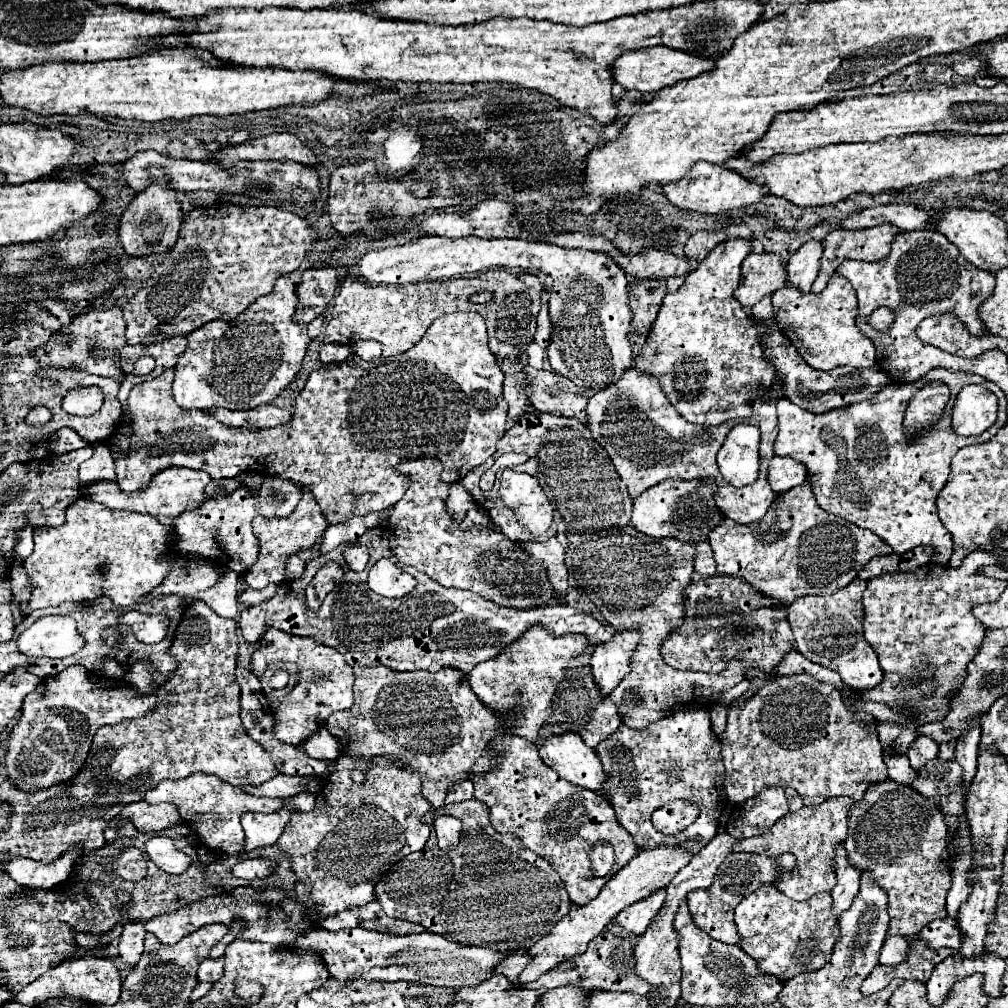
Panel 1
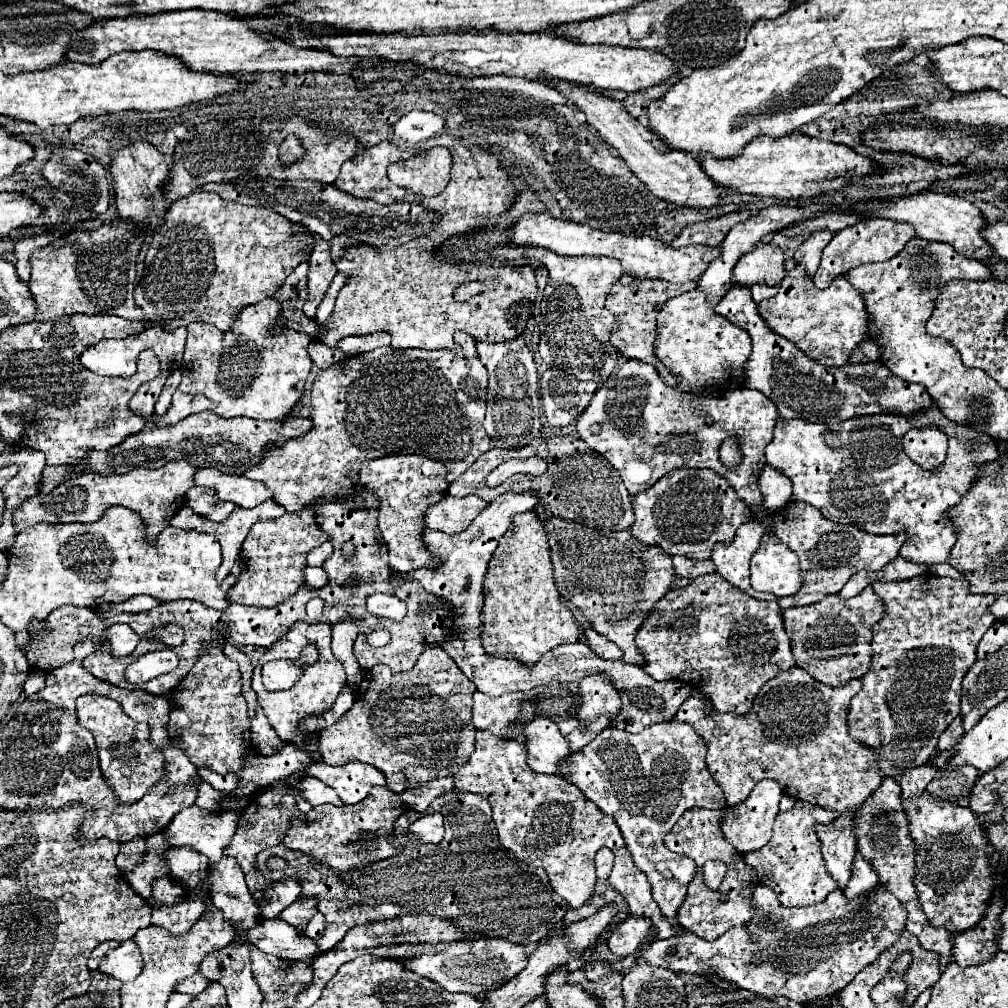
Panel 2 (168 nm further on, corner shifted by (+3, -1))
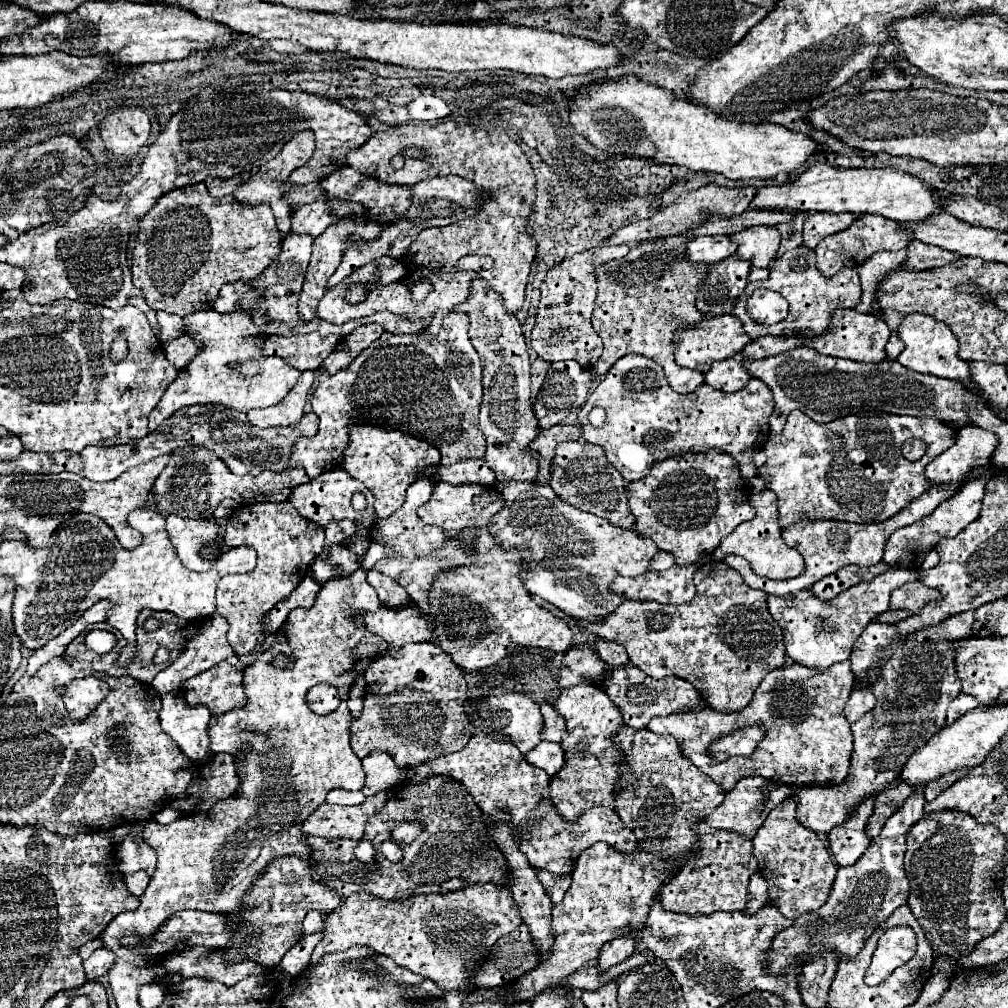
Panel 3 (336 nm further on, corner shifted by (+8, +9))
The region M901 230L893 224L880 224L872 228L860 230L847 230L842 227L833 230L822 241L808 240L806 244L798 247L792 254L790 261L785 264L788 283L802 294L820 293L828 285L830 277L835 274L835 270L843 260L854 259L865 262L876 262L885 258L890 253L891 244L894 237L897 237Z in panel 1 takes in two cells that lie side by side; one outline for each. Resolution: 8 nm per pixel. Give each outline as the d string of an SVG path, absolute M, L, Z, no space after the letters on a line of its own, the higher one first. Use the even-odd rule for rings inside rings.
M880 224L872 228L860 230L847 230L842 227L833 230L822 239L823 252L821 254L820 269L818 277L812 283L811 291L813 294L820 293L828 285L830 277L835 274L835 270L840 266L843 260L854 259L865 262L876 262L885 258L890 253L891 244L894 237L897 237L901 230L893 224Z
M808 240L806 244L798 247L790 261L785 264L787 285L794 286L802 291L802 294L809 294L812 283L818 277L822 252L823 244L817 240Z

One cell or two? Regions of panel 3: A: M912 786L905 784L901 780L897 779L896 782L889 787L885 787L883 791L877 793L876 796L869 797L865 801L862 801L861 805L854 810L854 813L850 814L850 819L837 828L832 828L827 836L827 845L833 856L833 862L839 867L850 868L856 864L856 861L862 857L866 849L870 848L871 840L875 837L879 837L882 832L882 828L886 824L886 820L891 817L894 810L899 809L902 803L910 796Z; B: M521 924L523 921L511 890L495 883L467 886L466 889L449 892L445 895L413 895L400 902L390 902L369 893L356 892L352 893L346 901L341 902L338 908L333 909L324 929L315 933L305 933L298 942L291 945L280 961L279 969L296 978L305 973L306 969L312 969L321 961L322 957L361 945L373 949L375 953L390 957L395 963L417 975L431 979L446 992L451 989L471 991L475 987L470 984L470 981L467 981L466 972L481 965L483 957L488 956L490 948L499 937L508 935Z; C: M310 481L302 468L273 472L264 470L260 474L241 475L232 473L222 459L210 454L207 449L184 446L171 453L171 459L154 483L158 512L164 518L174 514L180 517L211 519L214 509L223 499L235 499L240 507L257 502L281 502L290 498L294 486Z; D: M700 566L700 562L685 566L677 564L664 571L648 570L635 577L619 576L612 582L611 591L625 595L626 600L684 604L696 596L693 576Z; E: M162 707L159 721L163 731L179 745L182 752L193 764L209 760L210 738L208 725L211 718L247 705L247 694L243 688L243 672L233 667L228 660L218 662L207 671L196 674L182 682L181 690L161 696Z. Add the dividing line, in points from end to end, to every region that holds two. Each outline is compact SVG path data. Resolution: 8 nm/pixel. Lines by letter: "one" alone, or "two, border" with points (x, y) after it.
A: two, border (874, 796), (873, 808), (864, 827), (864, 832), (870, 840)
B: two, border (324, 929), (321, 939), (311, 952), (309, 962), (306, 965), (307, 968)
C: one
D: one
E: two, border (180, 691), (182, 698), (188, 705), (205, 706), (211, 717)

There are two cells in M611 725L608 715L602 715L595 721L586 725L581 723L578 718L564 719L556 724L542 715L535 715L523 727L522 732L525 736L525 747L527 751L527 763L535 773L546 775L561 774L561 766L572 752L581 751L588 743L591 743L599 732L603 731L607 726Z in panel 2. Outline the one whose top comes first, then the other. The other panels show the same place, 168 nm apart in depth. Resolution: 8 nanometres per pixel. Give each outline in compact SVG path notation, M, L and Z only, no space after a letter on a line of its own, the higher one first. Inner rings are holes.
M537 714L527 722L522 732L530 769L546 775L561 774L561 766L572 752L557 724Z
M602 715L595 721L586 725L581 723L578 718L564 719L559 724L559 732L567 739L571 752L581 751L588 743L591 743L599 732L603 731L607 726L611 725L608 715Z

